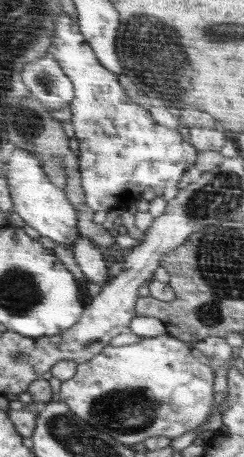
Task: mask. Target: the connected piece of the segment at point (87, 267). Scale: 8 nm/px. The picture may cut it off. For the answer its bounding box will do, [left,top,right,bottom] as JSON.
[73,236,110,287]

